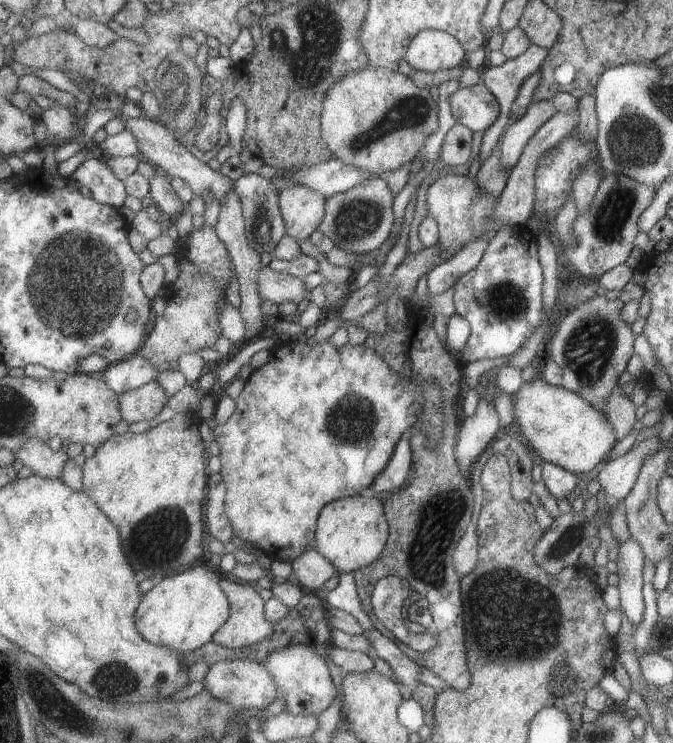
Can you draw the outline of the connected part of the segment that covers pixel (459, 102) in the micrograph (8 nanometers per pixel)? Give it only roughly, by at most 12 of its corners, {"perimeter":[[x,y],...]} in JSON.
{"perimeter":[[482,82],[449,96],[457,124],[483,132],[499,116]]}

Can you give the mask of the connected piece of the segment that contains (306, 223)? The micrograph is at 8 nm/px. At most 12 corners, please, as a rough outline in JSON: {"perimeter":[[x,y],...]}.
{"perimeter":[[297,184],[279,193],[285,233],[297,243],[317,229],[324,197]]}

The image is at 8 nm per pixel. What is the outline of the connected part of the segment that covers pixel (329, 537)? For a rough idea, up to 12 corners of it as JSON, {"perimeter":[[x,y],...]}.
{"perimeter":[[382,498],[325,504],[313,547],[338,573],[379,557]]}

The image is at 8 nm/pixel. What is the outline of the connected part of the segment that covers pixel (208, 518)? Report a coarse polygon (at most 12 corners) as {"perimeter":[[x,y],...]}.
{"perimeter":[[207,475],[205,526],[227,546],[232,529],[225,515],[223,480]]}

